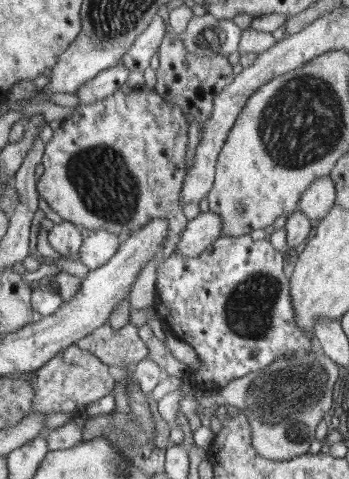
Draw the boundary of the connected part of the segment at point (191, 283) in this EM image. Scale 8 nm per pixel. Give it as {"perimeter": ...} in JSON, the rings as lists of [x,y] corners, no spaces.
{"perimeter":[[[250,234],[242,236],[222,236],[219,237],[205,252],[200,254],[199,257],[181,256],[181,254],[171,254],[164,258],[160,256],[152,267],[152,270],[156,273],[156,292],[155,292],[155,304],[154,308],[157,312],[157,316],[162,322],[169,328],[169,331],[175,337],[184,339],[193,347],[199,360],[201,360],[201,366],[197,371],[190,372],[190,379],[194,380],[198,389],[219,389],[223,388],[228,382],[241,378],[246,374],[253,371],[261,370],[266,366],[269,366],[275,359],[281,356],[285,356],[287,352],[299,352],[310,353],[315,350],[318,345],[315,340],[314,333],[307,333],[307,331],[301,331],[297,327],[296,312],[293,308],[290,293],[290,279],[283,273],[283,255],[282,251],[275,250],[273,248],[270,239],[262,239],[259,241],[253,240]]]}

